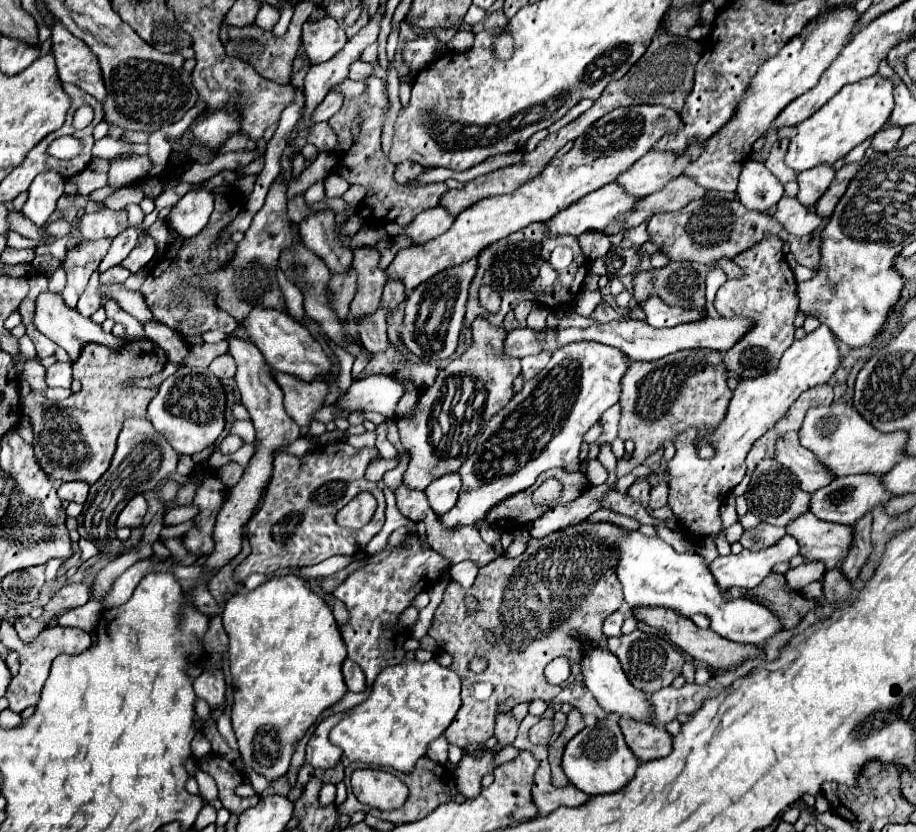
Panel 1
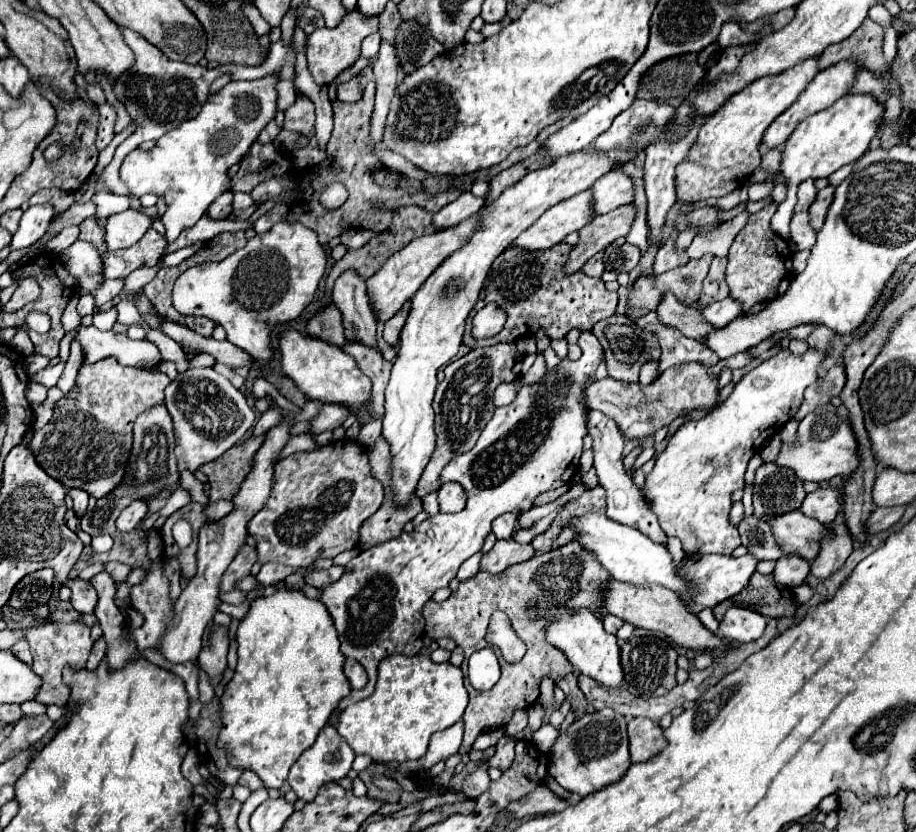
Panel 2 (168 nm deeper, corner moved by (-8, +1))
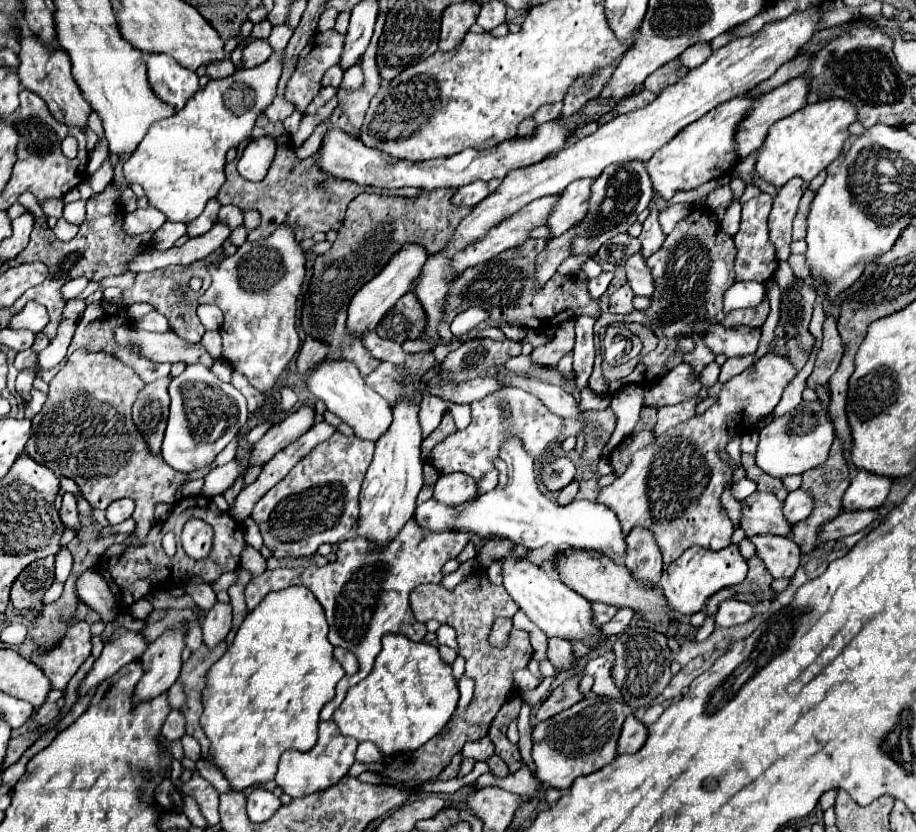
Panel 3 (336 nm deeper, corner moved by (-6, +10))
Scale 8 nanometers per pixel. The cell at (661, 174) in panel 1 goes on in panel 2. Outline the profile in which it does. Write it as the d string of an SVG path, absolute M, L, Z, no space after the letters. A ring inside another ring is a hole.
M610 171L602 175L594 185L594 211L596 215L608 213L616 207L634 203L634 179L622 171Z

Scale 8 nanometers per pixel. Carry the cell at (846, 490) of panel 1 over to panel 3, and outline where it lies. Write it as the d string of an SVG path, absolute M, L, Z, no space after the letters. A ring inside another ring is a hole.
M794 490L784 500L782 512L784 512L784 518L794 526L802 518L810 516L810 506L814 506L814 500L810 498L810 494L806 494L804 490Z

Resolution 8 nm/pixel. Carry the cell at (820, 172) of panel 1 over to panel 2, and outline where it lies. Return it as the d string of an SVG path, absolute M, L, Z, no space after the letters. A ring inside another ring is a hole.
M806 179L804 183L800 183L798 185L798 205L794 211L806 211L816 199L816 195L818 195L818 189L814 185L814 179Z

